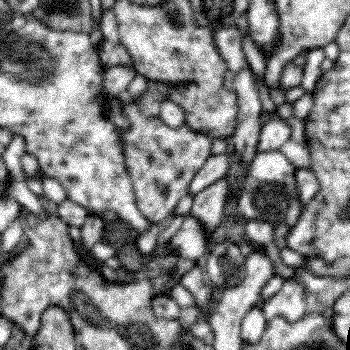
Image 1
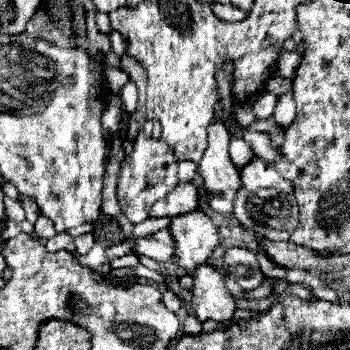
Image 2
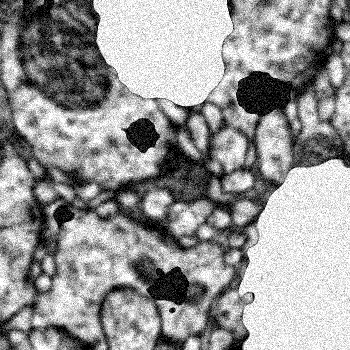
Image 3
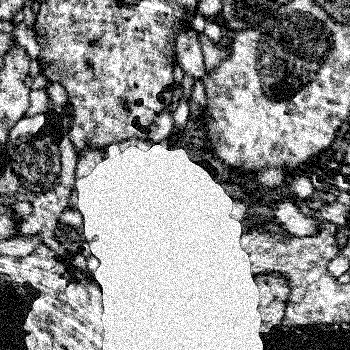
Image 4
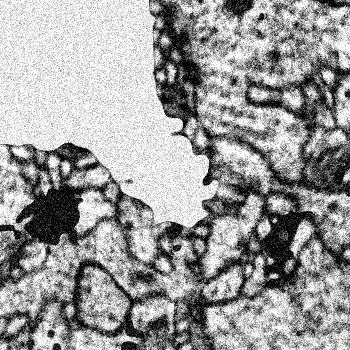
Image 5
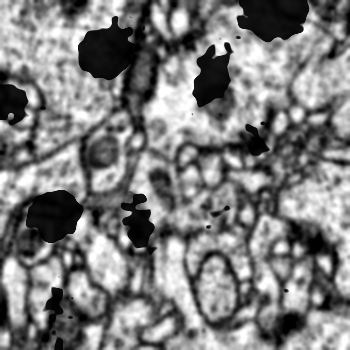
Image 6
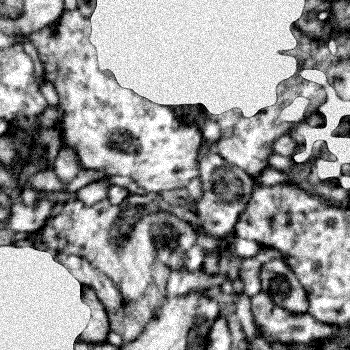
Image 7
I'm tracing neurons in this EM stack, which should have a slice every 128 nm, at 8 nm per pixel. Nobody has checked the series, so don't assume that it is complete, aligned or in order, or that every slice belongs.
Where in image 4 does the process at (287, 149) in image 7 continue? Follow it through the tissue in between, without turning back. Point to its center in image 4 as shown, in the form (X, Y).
(38, 100)

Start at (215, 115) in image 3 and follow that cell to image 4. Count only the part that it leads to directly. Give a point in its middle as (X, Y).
(161, 127)

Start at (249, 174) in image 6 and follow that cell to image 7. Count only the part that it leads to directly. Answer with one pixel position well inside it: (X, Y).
(33, 219)

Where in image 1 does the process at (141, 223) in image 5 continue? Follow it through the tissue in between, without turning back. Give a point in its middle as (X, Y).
(189, 241)

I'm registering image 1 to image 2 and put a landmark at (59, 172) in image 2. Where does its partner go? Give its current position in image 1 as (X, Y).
(69, 149)

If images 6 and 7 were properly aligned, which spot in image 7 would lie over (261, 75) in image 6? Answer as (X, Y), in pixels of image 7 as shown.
(60, 87)

